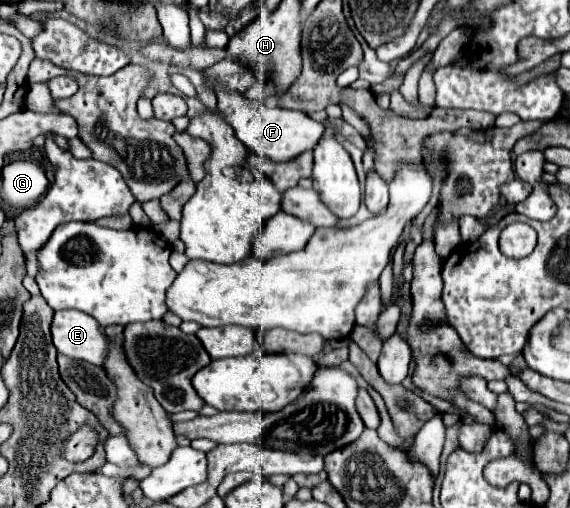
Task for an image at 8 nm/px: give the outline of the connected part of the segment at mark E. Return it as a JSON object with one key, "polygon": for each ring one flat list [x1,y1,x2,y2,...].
{"polygon":[[58,310,54,314,50,332,52,342,60,354,96,366,104,364,108,340,92,316,80,310]]}

